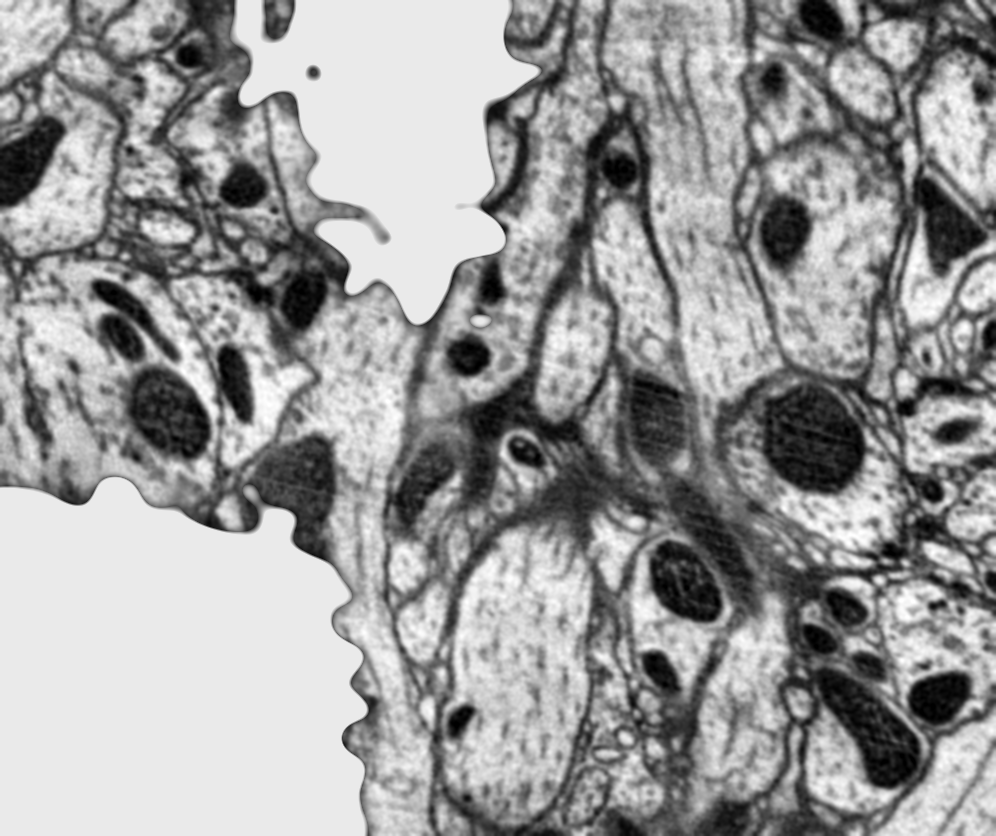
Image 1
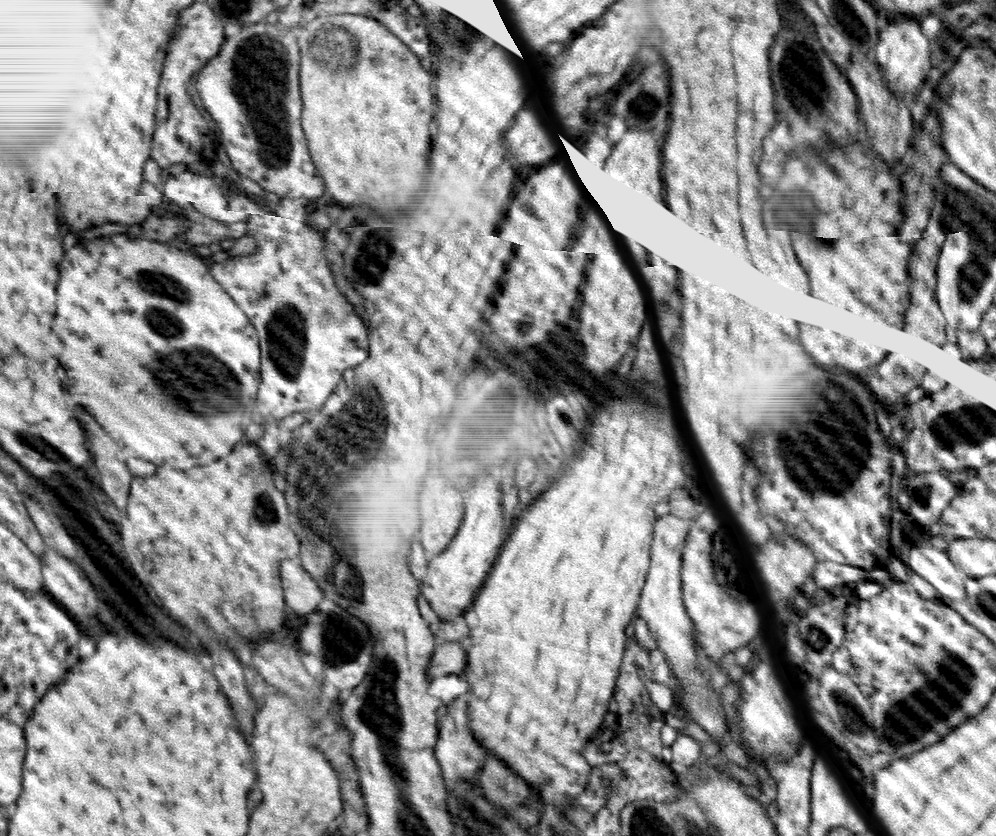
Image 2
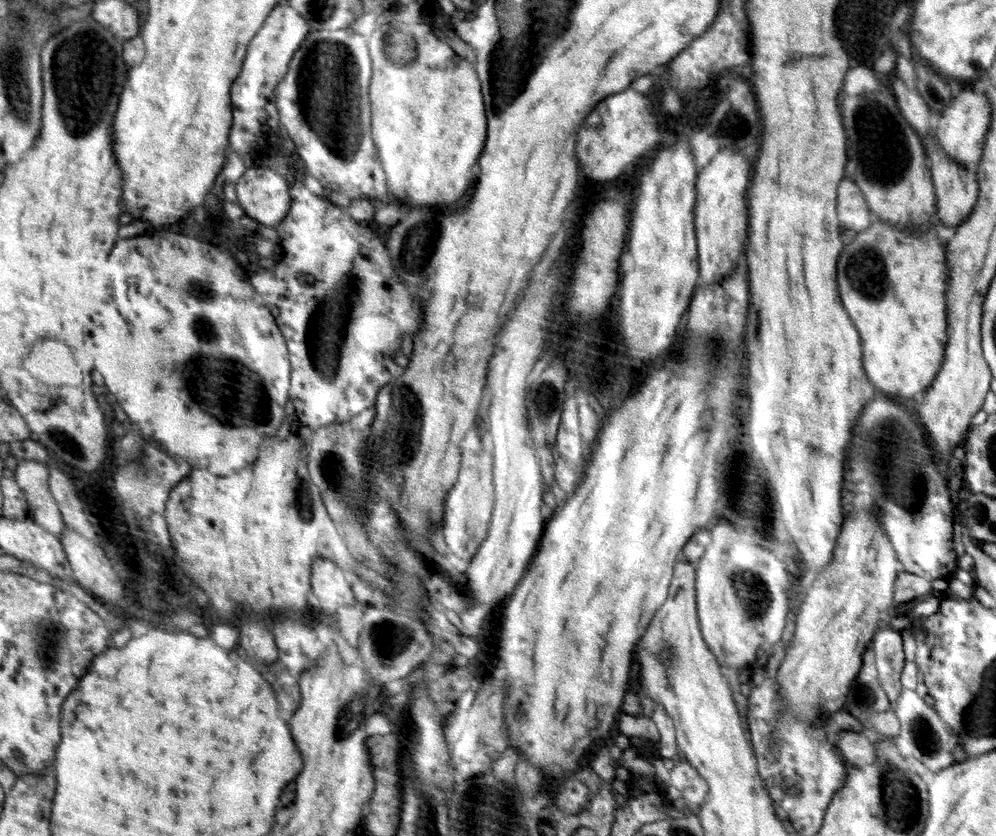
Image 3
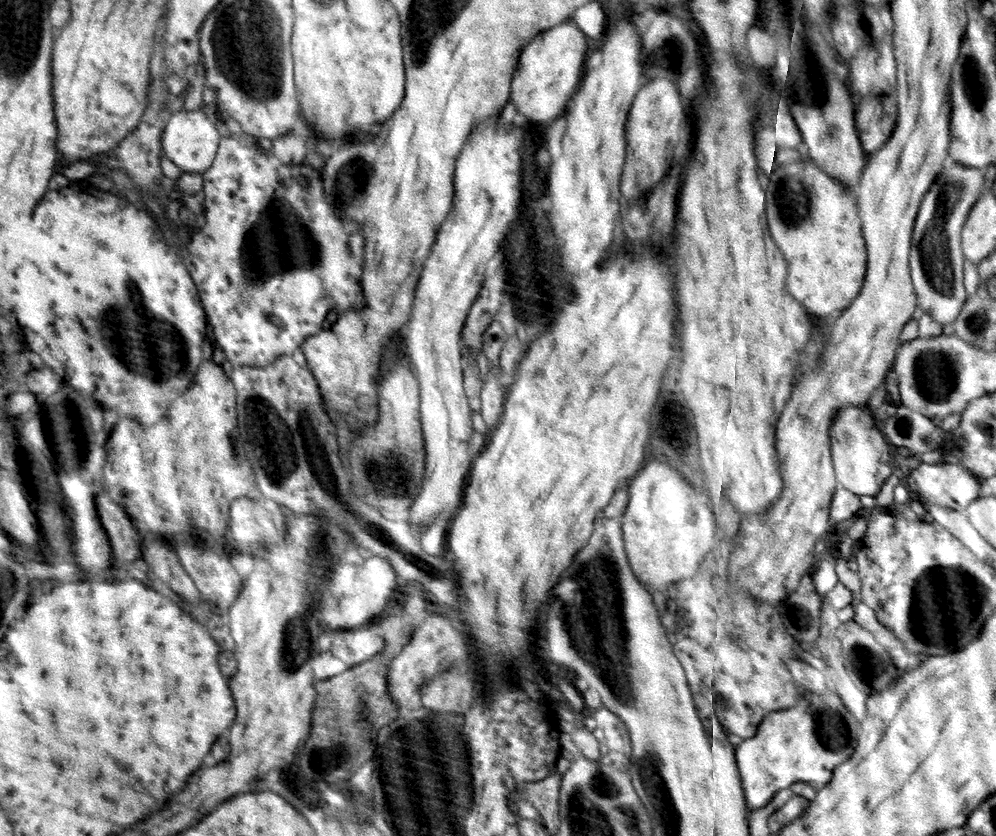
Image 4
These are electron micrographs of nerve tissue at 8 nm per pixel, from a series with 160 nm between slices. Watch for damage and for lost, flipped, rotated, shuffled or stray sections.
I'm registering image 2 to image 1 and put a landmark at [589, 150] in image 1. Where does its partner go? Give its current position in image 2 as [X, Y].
[604, 106]

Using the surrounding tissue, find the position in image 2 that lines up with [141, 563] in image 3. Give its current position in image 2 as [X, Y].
[107, 556]

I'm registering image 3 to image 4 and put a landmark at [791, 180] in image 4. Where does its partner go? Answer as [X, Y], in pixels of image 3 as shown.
[865, 266]

